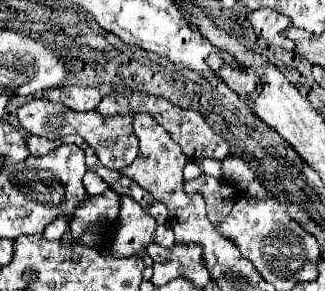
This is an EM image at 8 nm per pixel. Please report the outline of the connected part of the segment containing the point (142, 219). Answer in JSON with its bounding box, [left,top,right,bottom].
[108,196,158,258]

